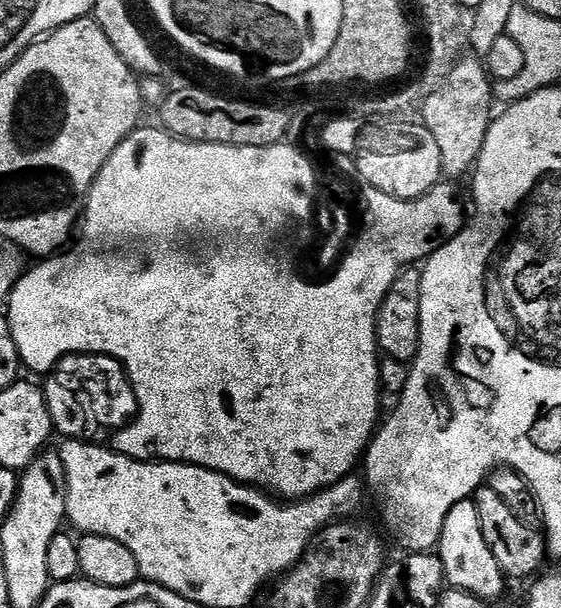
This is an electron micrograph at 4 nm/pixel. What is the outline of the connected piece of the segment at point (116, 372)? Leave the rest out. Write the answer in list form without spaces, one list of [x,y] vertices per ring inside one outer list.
[[[93,355],[90,357],[69,357],[59,359],[55,365],[53,377],[69,392],[86,397],[88,410],[92,422],[116,431],[134,419],[139,402],[136,391],[132,387],[123,364],[108,355]]]

